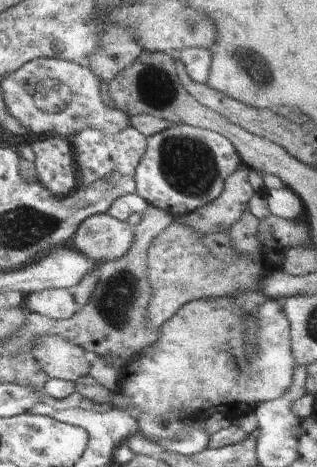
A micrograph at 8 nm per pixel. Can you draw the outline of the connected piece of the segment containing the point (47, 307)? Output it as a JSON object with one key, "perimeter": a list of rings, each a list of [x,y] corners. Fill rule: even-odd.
{"perimeter":[[[47,289],[25,296],[25,306],[31,313],[55,319],[71,318],[79,309],[68,289]]]}

